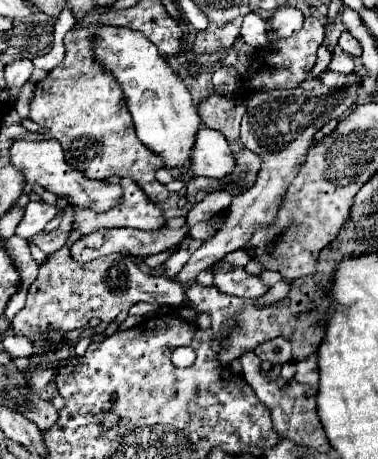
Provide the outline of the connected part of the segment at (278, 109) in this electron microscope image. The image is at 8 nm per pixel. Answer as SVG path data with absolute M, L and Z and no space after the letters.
M350 74L348 82L342 88L328 90L328 86L318 86L308 92L294 88L294 90L252 92L246 96L246 114L242 118L240 140L248 150L252 150L262 158L258 178L252 188L232 198L232 204L228 208L230 214L224 226L214 234L214 238L206 240L190 256L186 266L172 278L174 282L178 284L196 282L196 276L214 262L218 262L224 254L244 248L244 244L250 240L258 224L272 224L272 220L276 218L276 210L284 198L284 192L288 190L300 164L306 158L306 150L312 144L314 132L320 130L328 120L342 118L342 114L350 110L350 106L356 102L356 90L354 90L356 84L360 84L360 78Z

